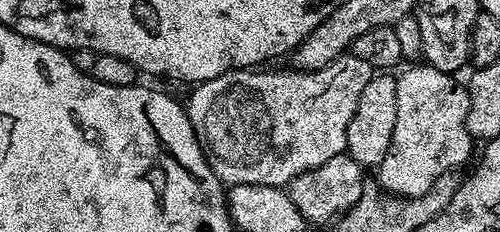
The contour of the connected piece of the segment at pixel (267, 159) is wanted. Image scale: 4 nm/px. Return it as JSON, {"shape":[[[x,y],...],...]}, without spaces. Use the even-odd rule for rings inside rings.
{"shape":[[[343,55],[332,63],[328,63],[328,67],[320,67],[320,71],[312,71],[311,73],[304,73],[293,67],[282,69],[279,73],[258,72],[262,71],[254,67],[232,69],[228,73],[221,73],[216,79],[197,82],[191,88],[194,90],[190,93],[190,102],[185,102],[184,105],[184,116],[190,120],[190,130],[196,135],[196,139],[199,145],[201,145],[203,154],[206,160],[209,161],[211,169],[218,174],[218,180],[226,187],[232,185],[277,185],[279,187],[286,187],[289,186],[292,179],[296,179],[296,175],[300,175],[309,169],[320,167],[320,163],[328,163],[328,159],[346,152],[348,123],[352,123],[352,115],[356,111],[356,103],[360,103],[360,91],[364,91],[364,87],[368,84],[368,79],[372,79],[376,71],[371,65],[364,63],[364,59],[353,55]]]}

